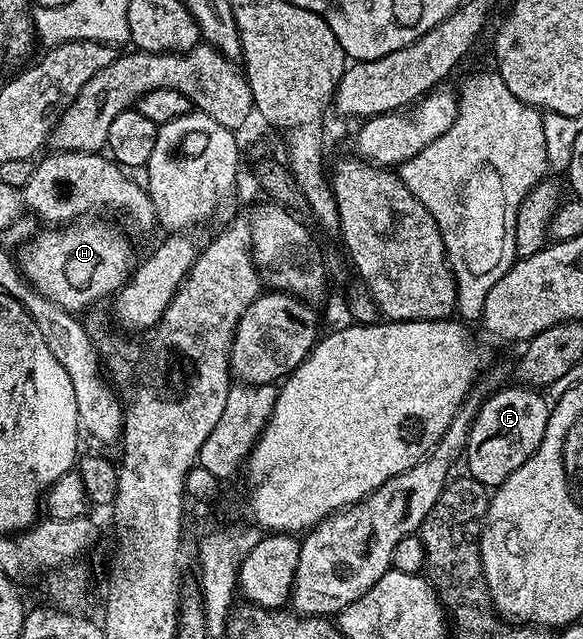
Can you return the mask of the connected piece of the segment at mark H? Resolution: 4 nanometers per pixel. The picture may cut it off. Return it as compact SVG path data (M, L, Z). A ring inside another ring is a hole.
M76 220L58 228L43 228L43 231L24 248L23 255L20 253L17 258L24 276L37 292L53 300L53 304L72 312L80 312L79 310L85 309L86 306L101 301L106 294L114 295L133 273L131 246L127 243L126 236L119 230L111 230L107 222L95 221L99 220Z

